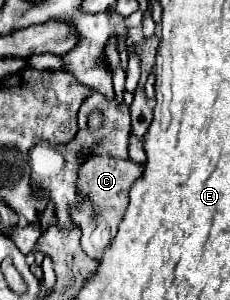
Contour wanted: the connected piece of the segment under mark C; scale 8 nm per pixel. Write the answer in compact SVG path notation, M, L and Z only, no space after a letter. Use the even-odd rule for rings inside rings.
M93 154L79 170L77 190L89 195L89 202L78 207L69 207L70 217L81 231L81 245L85 254L101 260L103 252L117 234L117 226L123 220L123 214L129 204L129 188L143 174L143 166L133 160L119 160L115 156L97 156ZM89 245L89 248L86 248Z

